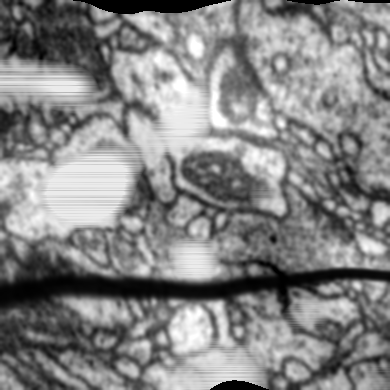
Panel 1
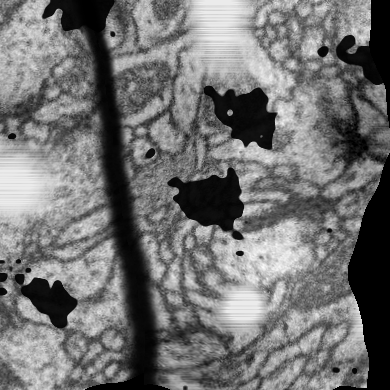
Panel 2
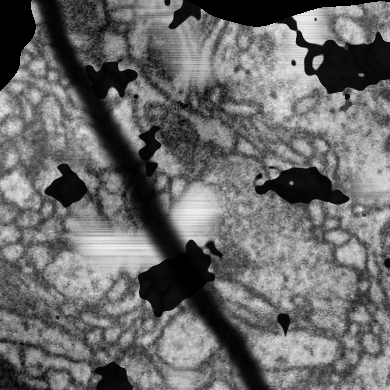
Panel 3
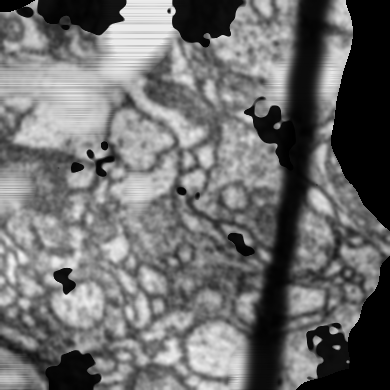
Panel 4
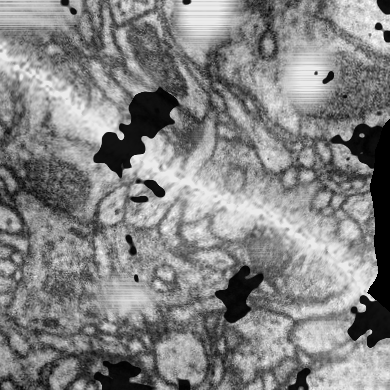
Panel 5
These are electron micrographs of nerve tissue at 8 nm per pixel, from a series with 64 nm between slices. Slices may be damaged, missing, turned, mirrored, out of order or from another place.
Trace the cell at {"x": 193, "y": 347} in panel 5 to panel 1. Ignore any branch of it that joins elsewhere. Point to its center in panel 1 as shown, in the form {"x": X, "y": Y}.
{"x": 191, "y": 330}

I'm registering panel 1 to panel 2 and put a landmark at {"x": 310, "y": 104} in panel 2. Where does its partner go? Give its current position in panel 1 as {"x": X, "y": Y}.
{"x": 35, "y": 173}

